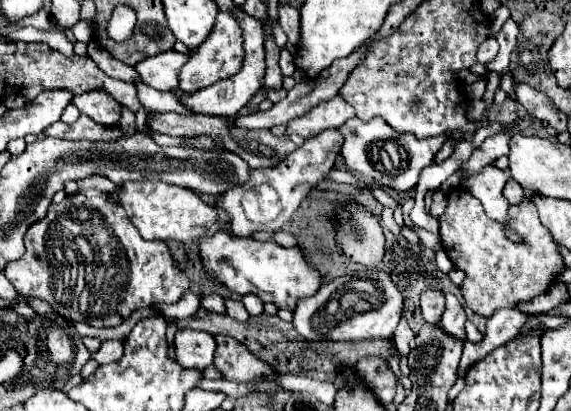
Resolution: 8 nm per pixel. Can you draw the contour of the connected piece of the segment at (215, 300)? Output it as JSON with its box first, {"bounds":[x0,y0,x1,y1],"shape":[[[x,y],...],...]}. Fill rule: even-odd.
{"bounds":[202,294,226,314],"shape":[[[210,294],[210,296],[202,296],[202,306],[210,312],[218,312],[218,314],[226,314],[226,306],[222,296],[218,294]]]}

